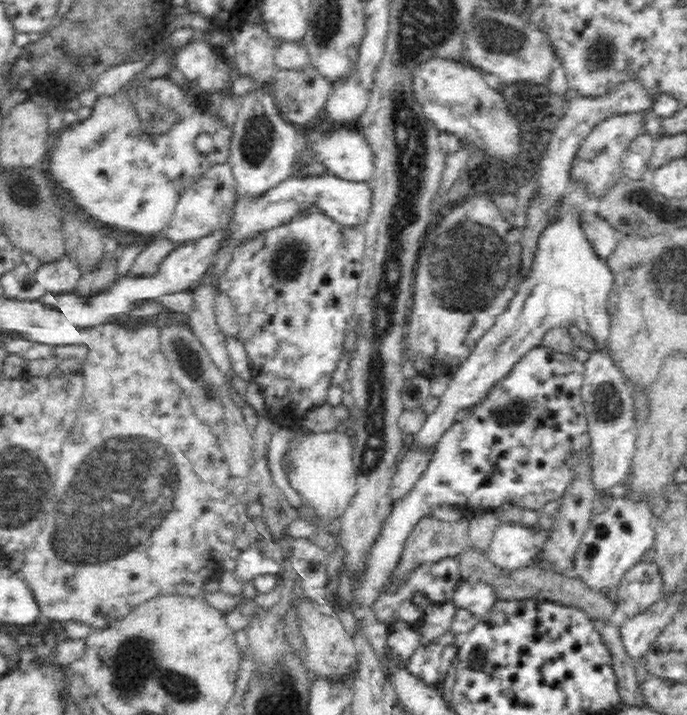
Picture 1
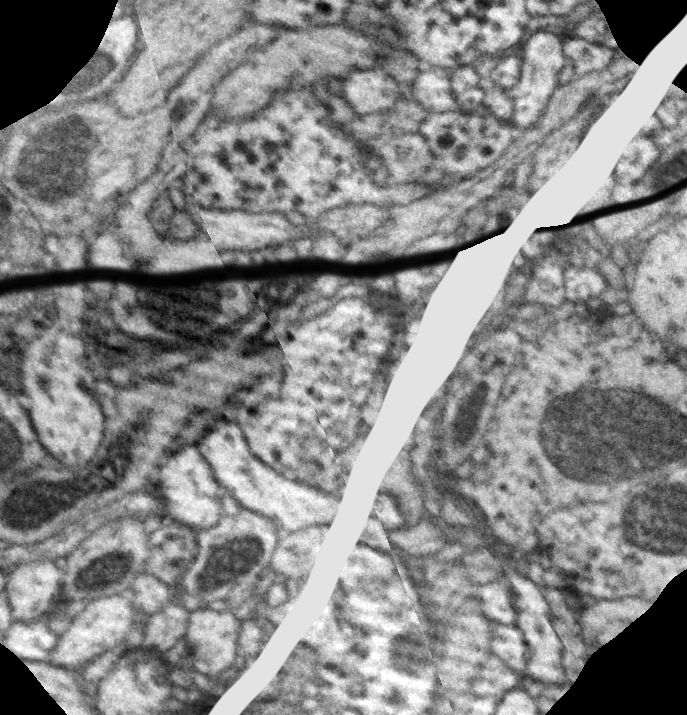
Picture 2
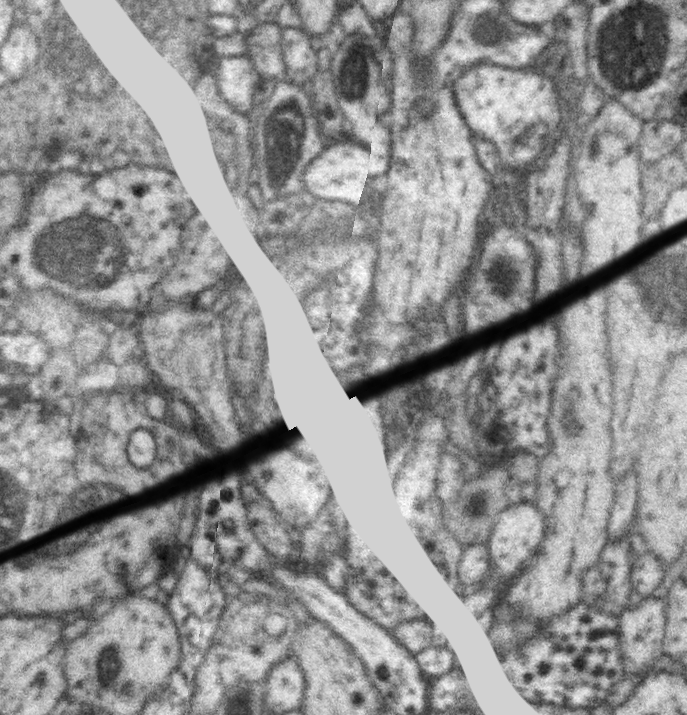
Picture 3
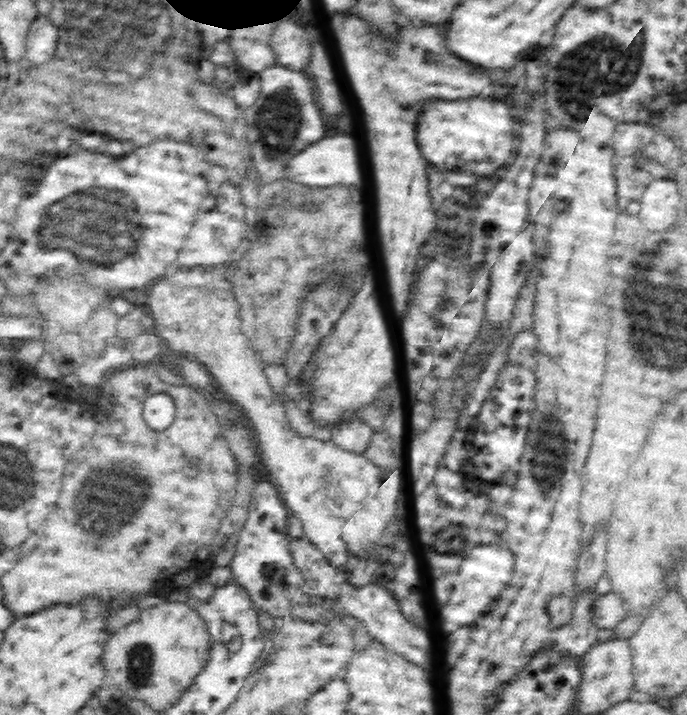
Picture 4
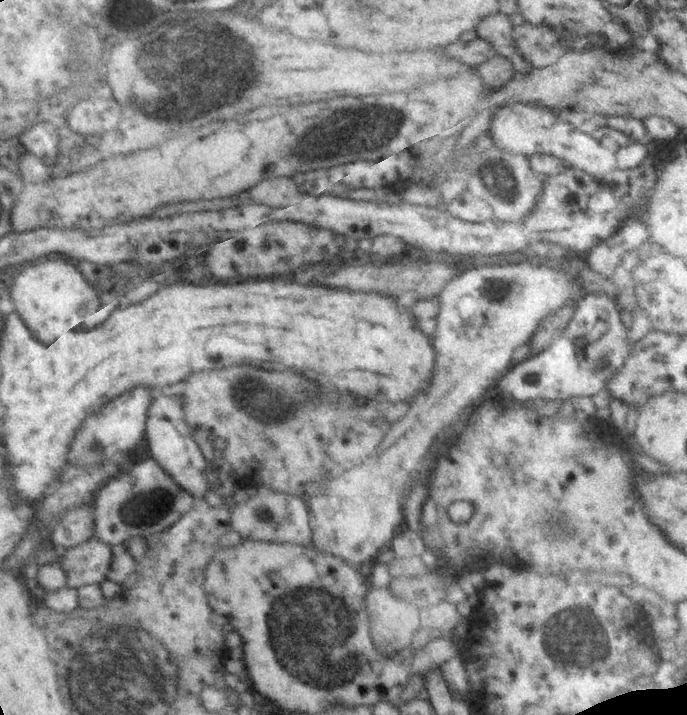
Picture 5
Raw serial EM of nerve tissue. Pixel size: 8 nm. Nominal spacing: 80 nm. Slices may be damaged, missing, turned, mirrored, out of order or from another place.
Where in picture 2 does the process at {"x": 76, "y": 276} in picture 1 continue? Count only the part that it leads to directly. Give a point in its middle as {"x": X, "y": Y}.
{"x": 499, "y": 603}

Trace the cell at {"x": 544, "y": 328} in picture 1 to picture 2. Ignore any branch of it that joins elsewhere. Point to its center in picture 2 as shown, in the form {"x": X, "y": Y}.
{"x": 126, "y": 244}

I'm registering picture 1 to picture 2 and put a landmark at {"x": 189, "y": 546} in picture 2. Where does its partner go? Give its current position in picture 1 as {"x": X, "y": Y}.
{"x": 294, "y": 113}

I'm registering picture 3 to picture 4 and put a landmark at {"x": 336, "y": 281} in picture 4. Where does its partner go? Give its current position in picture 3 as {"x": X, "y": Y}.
{"x": 351, "y": 265}

